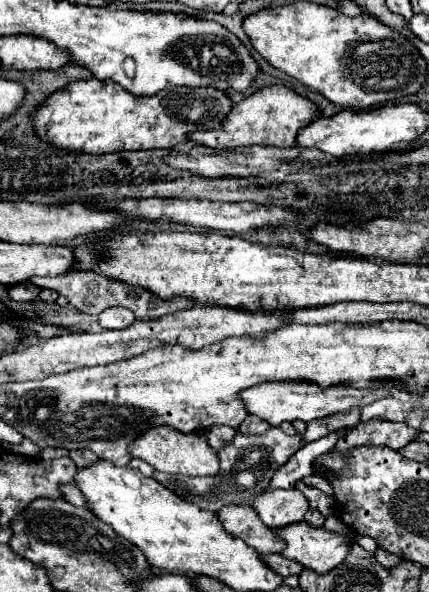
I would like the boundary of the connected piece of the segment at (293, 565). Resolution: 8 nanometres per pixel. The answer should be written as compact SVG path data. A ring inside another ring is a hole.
M268 554L268 556L262 556L264 562L274 570L278 572L280 576L290 576L290 574L300 574L304 570L304 566L296 560L288 560L286 556L282 554Z

